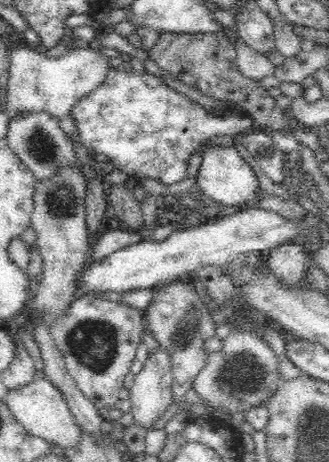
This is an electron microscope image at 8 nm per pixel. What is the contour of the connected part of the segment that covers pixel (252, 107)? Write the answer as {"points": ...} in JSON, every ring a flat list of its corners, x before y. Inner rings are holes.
{"points":[[223,32,215,33,166,33,159,35,156,45,149,51,149,60,155,62,165,73,171,73,194,89,198,89,209,97,227,100,241,106,245,114,253,119,254,129,266,127,272,131,293,133,284,115,283,109,277,109,273,93,245,77,237,66,237,51,233,43,225,37]]}

